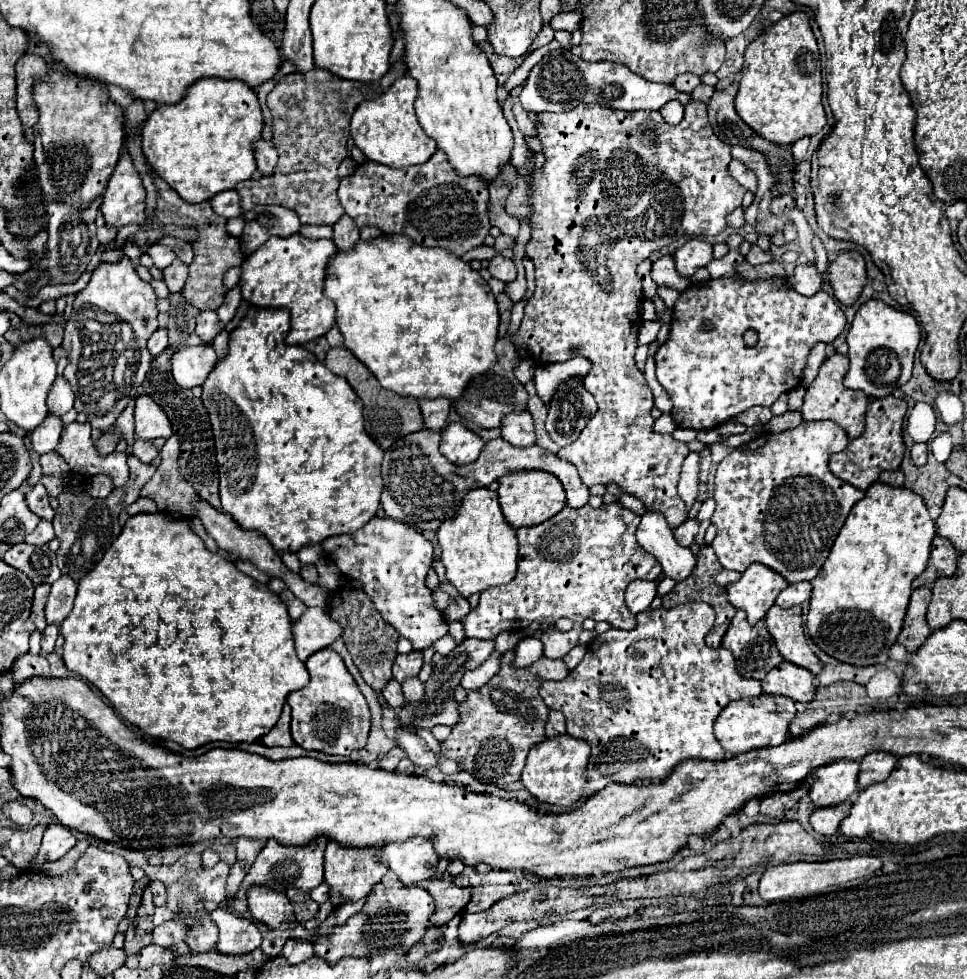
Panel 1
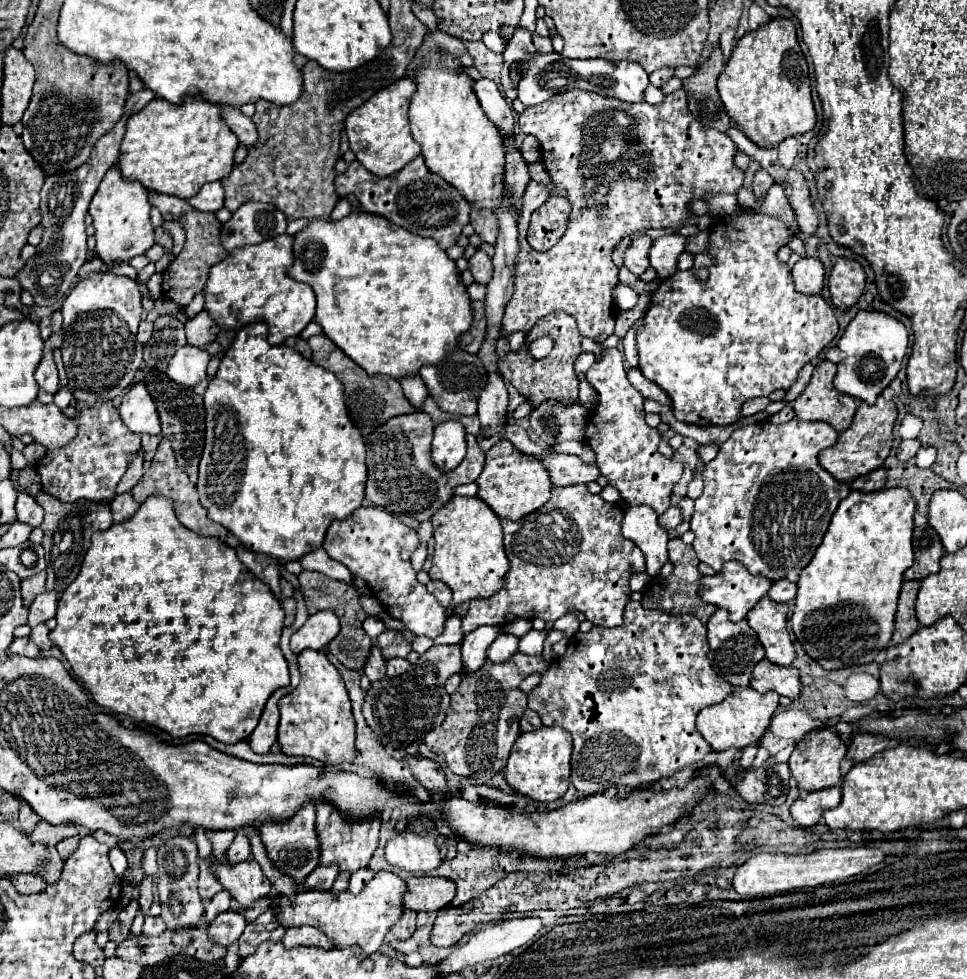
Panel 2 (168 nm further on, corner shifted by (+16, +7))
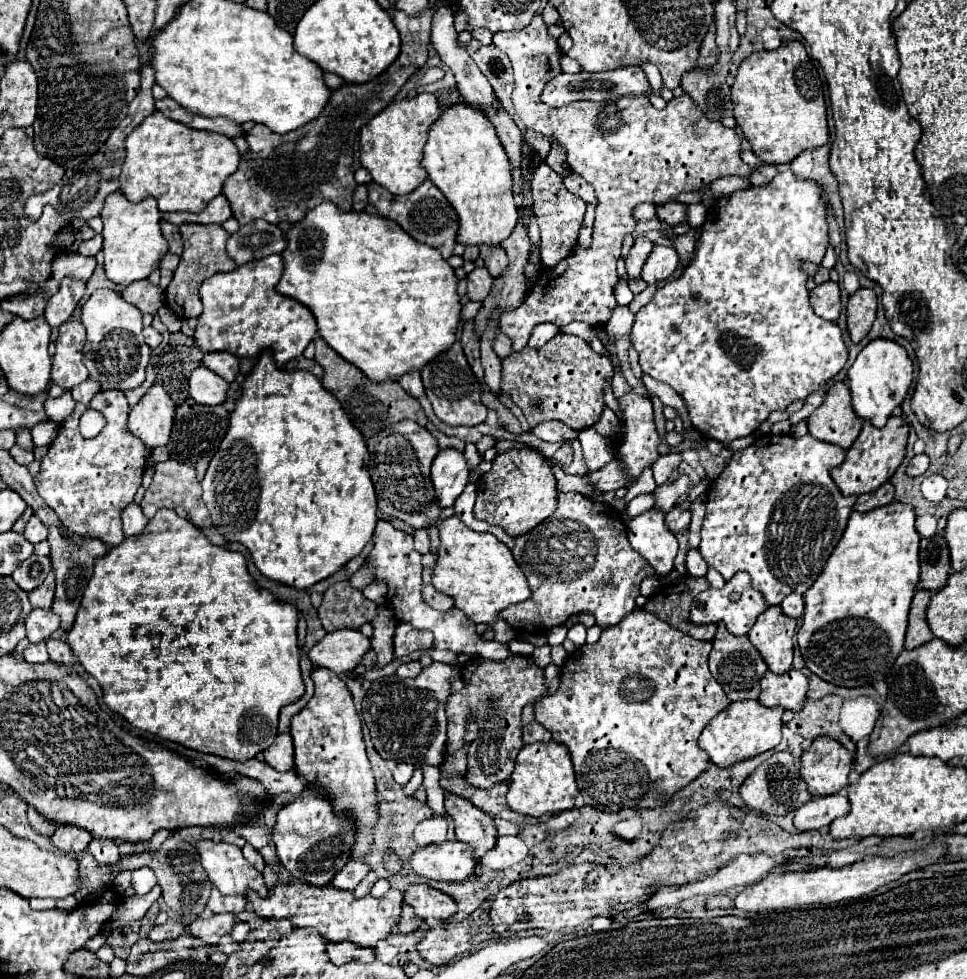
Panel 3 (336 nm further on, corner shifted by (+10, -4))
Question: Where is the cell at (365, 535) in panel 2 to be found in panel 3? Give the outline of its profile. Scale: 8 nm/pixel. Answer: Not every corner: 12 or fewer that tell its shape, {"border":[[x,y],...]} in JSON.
{"border":[[378,521],[366,559],[396,593],[396,617],[434,633],[434,647],[506,659],[458,607],[420,597],[422,555],[412,535]]}

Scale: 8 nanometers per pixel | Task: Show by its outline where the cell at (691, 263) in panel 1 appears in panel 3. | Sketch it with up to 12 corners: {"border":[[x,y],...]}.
{"border":[[656,245],[642,267],[654,285],[668,279],[680,257],[674,247]]}

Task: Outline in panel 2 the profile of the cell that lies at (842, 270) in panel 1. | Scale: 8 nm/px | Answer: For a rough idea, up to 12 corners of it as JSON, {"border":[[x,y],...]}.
{"border":[[836,258],[828,278],[832,304],[850,308],[866,276],[860,262]]}

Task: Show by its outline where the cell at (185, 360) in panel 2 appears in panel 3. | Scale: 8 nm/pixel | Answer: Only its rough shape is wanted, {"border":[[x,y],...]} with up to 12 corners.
{"border":[[196,367],[188,393],[200,405],[226,401],[230,385],[220,375]]}

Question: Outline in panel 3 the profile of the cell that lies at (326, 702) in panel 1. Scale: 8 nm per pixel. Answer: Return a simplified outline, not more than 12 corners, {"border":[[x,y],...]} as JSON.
{"border":[[312,671],[292,717],[296,771],[356,819],[352,857],[378,819],[360,719],[340,675]]}

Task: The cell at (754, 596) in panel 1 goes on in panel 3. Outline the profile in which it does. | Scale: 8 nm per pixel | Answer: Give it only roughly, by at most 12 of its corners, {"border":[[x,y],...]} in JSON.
{"border":[[750,575],[708,587],[692,603],[694,625],[724,623],[746,635],[766,609]]}

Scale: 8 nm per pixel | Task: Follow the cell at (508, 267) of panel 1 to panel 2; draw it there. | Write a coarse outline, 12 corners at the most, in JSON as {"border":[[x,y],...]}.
{"border":[[484,250],[468,262],[474,280],[488,284],[492,258]]}

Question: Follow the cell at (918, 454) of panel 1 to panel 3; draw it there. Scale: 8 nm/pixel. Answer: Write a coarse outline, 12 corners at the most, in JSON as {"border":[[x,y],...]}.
{"border":[[914,455],[906,467],[910,477],[924,475],[928,469],[926,455]]}

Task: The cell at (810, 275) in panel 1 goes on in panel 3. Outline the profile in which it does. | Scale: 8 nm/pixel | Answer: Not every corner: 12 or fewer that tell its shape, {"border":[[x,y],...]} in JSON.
{"border":[[828,281],[810,293],[818,317],[836,323],[842,313],[840,289]]}

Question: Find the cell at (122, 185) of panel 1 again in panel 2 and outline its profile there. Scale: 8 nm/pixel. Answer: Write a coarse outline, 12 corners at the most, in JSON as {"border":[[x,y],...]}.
{"border":[[118,166],[102,178],[90,216],[104,262],[154,244],[148,190]]}

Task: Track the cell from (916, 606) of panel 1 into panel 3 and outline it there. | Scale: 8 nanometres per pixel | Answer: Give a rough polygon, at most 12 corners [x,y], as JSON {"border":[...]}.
{"border":[[916,591],[910,605],[906,649],[932,639],[926,623],[930,591]]}

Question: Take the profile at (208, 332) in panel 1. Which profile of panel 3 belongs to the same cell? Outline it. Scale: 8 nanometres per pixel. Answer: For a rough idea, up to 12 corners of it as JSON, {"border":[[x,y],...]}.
{"border":[[226,351],[204,353],[202,365],[228,383],[240,373],[240,359]]}

